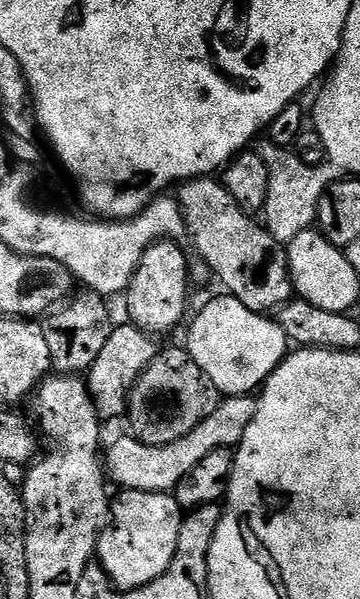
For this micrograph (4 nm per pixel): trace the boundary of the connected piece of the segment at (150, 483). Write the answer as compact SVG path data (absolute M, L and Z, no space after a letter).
M253 396L226 397L219 400L218 409L200 423L200 427L192 427L184 439L176 439L171 445L145 445L132 435L118 437L104 453L104 469L109 480L119 486L119 490L135 489L149 493L170 493L212 451L217 449L234 449L244 439L244 431L248 431L248 423L256 415L257 400Z

